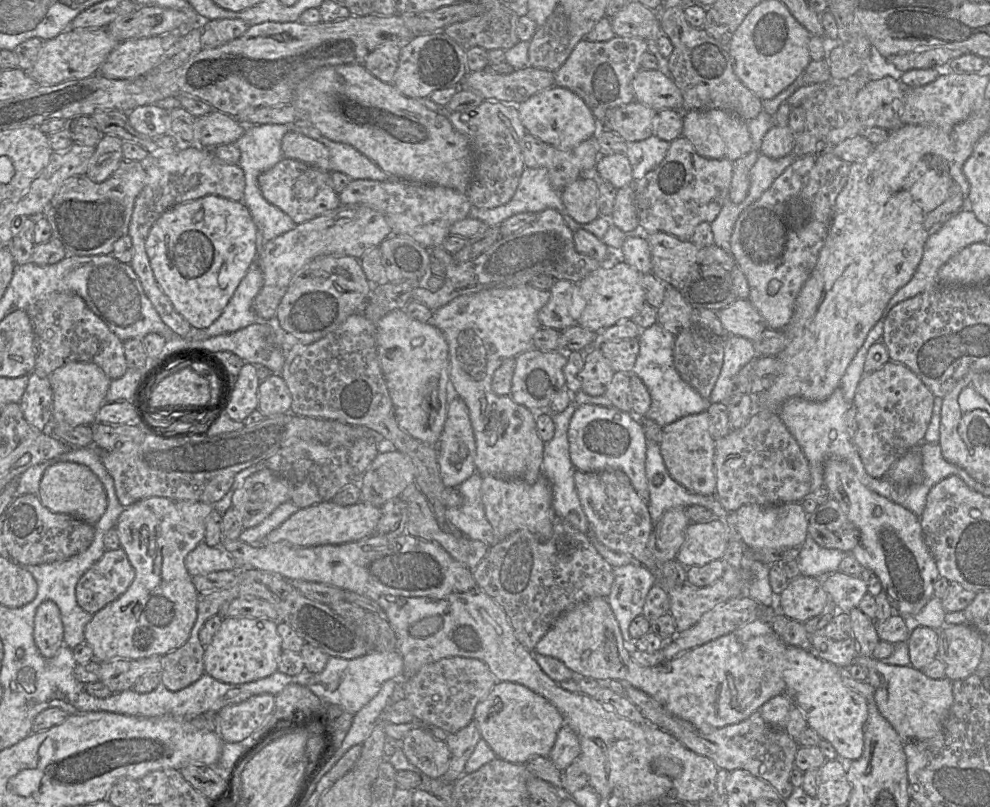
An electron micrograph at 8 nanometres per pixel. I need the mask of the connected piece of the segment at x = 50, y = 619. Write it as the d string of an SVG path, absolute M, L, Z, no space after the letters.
M51 600L40 604L34 618L35 644L45 659L53 658L64 645L64 630L58 606Z

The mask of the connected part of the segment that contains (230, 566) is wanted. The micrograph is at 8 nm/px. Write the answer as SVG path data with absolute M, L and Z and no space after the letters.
M203 541L188 553L185 558L185 566L192 577L222 570L252 569L241 567L220 546L210 547Z

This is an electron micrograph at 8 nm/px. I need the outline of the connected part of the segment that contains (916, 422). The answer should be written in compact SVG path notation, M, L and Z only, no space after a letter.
M889 361L878 370L862 376L852 402L856 408L857 430L851 440L869 476L883 478L901 456L910 449L919 447L931 419L933 401L931 391L903 364Z

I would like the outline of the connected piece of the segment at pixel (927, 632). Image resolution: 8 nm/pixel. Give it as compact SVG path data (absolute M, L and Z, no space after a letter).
M926 626L915 628L907 640L910 665L923 671L927 665L937 658L938 640L939 630Z

